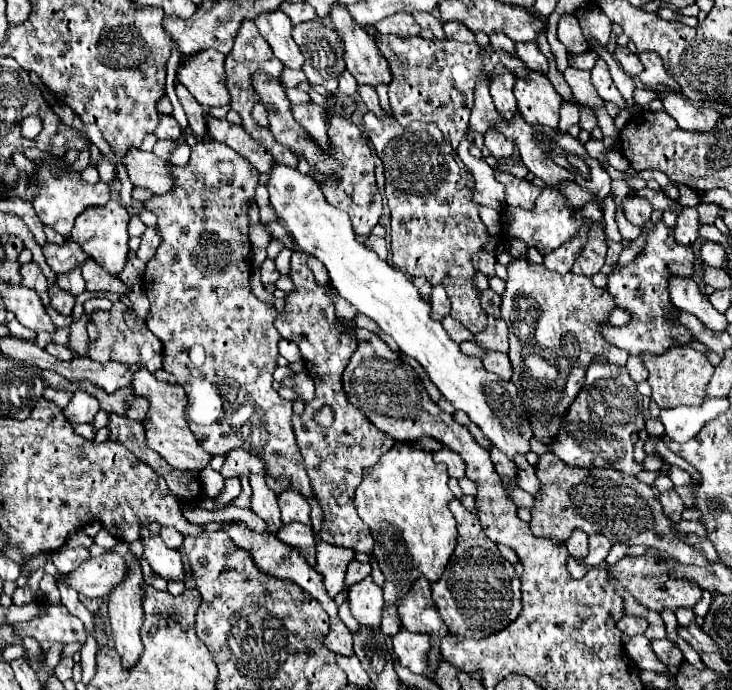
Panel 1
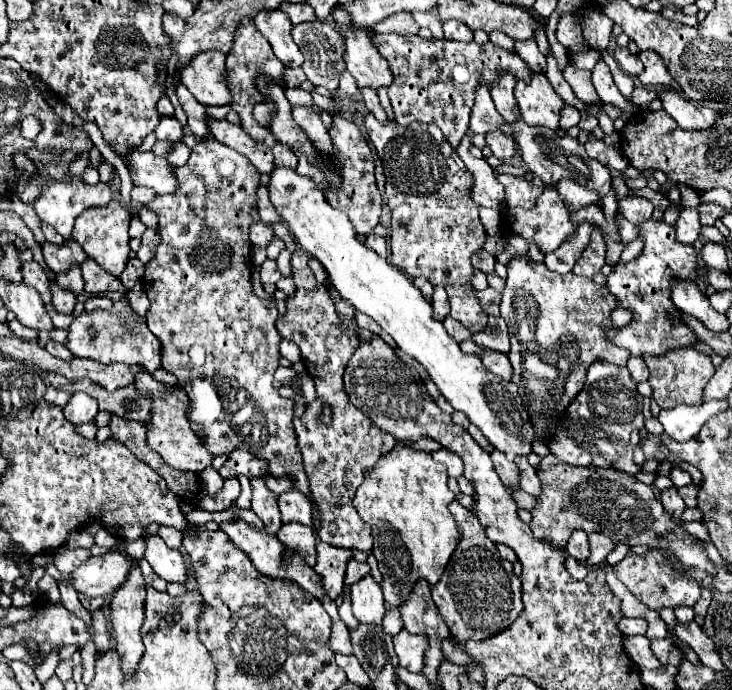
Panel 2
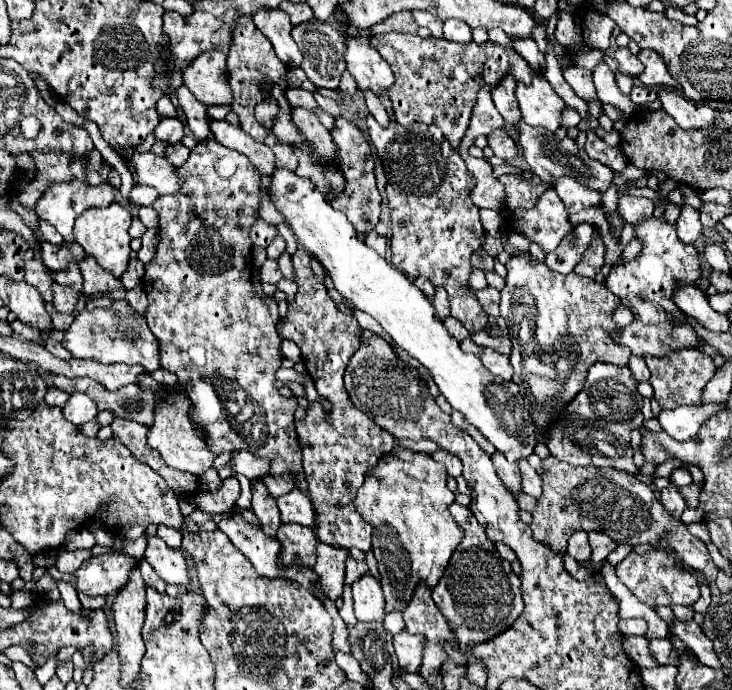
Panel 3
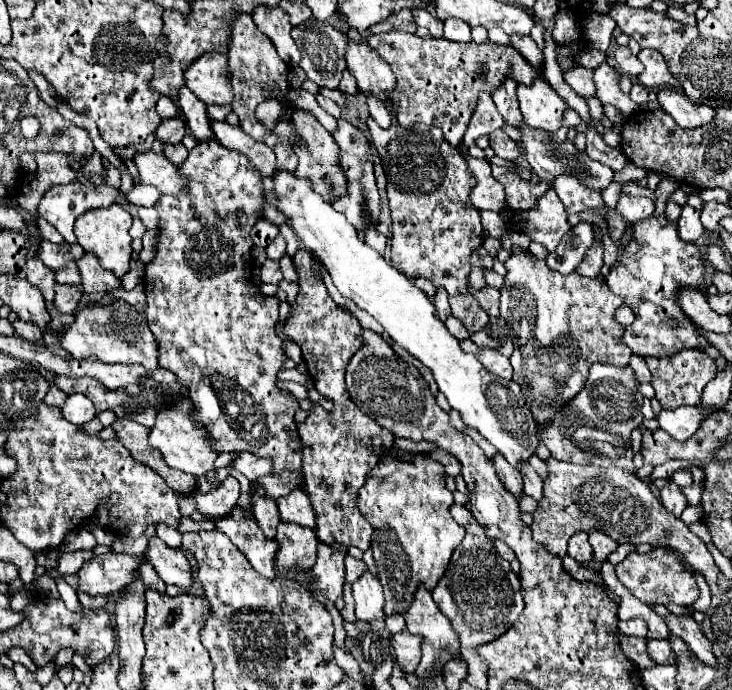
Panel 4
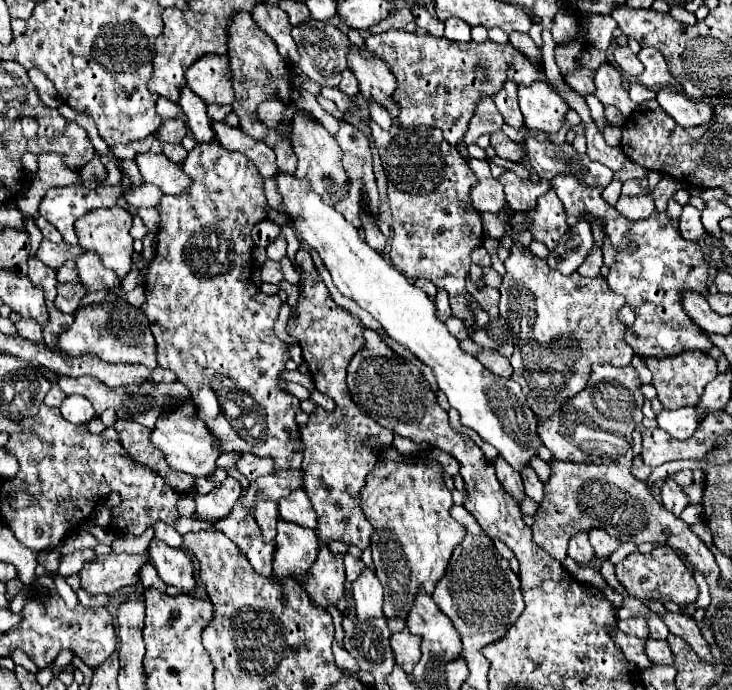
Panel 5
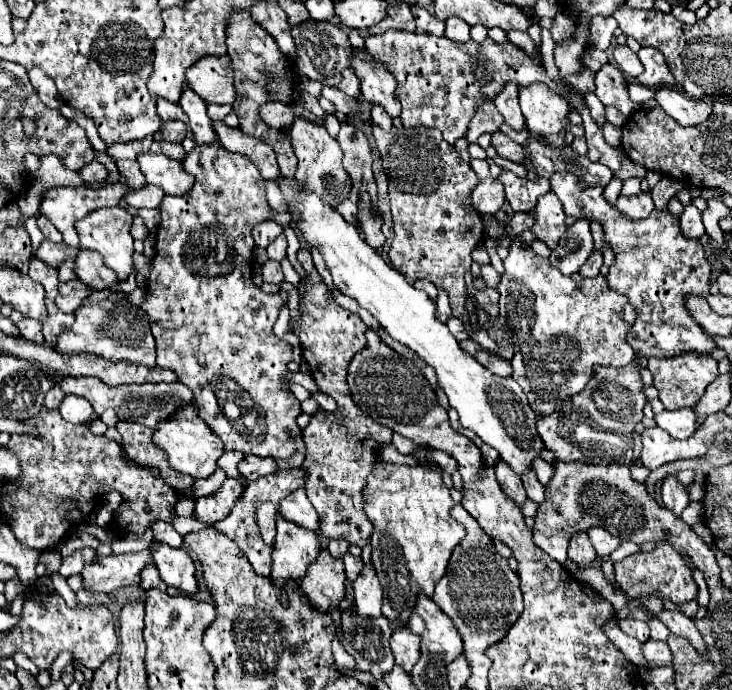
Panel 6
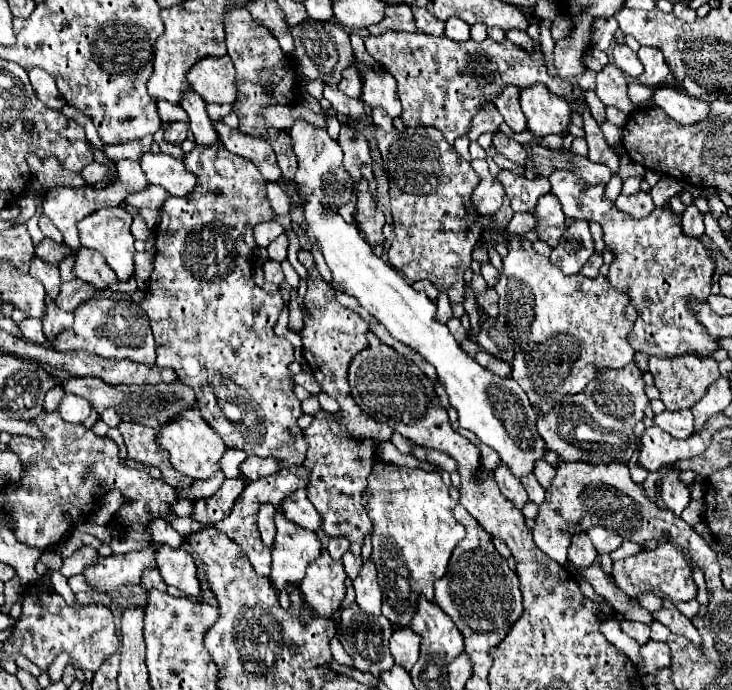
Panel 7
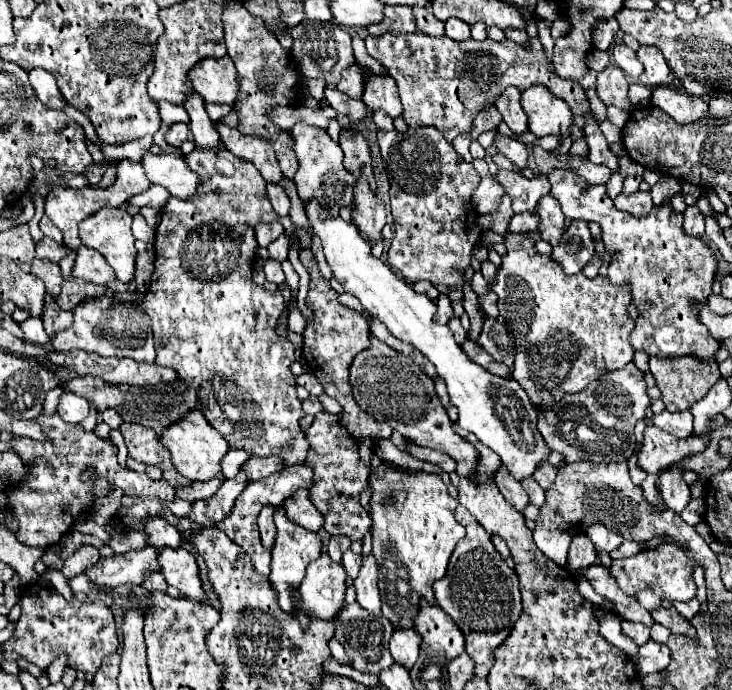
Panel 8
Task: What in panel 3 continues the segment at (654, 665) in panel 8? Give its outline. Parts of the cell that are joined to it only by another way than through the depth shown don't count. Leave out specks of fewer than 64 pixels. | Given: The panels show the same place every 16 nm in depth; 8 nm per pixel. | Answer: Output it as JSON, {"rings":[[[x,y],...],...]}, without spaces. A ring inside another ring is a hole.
{"rings":[[[664,638],[664,640],[650,640],[648,648],[650,648],[650,654],[656,658],[658,664],[674,664],[674,666],[678,664],[678,654],[674,652],[674,648],[672,648],[668,638]]]}

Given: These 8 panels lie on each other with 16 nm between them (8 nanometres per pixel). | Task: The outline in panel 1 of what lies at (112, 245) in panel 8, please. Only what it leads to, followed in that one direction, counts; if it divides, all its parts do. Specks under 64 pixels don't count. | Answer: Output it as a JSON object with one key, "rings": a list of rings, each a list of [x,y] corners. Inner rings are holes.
{"rings":[[[112,198],[106,206],[92,206],[86,208],[78,218],[76,224],[72,228],[72,240],[78,242],[82,246],[82,250],[94,258],[104,270],[108,270],[110,274],[118,276],[124,270],[124,264],[128,260],[128,222],[130,222],[130,214],[128,210],[116,200]]]}

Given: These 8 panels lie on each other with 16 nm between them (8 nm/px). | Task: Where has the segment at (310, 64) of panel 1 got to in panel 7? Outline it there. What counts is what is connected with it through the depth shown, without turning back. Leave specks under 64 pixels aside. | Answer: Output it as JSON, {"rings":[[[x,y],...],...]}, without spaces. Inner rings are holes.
{"rings":[[[304,20],[304,24],[294,26],[290,32],[294,38],[294,52],[296,52],[298,70],[306,78],[324,80],[328,86],[334,86],[336,82],[340,82],[340,72],[354,62],[350,34],[334,22],[314,22],[314,20]]]}

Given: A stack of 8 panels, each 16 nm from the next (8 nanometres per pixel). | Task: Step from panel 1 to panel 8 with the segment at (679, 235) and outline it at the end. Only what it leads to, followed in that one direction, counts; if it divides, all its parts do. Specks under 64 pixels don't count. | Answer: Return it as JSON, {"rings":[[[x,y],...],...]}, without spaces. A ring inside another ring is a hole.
{"rings":[[[688,206],[684,212],[684,230],[690,236],[702,236],[704,234],[704,214],[698,210],[698,206]]]}

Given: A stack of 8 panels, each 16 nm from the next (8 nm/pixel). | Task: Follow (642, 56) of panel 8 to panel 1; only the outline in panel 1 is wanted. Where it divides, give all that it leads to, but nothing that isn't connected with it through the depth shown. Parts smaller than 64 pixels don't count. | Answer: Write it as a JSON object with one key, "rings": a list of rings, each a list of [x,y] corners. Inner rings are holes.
{"rings":[[[642,52],[642,54],[638,54],[638,58],[644,64],[644,72],[638,76],[644,86],[658,88],[658,90],[664,88],[664,90],[680,92],[678,82],[666,72],[666,68],[662,64],[662,58],[656,52]]]}

